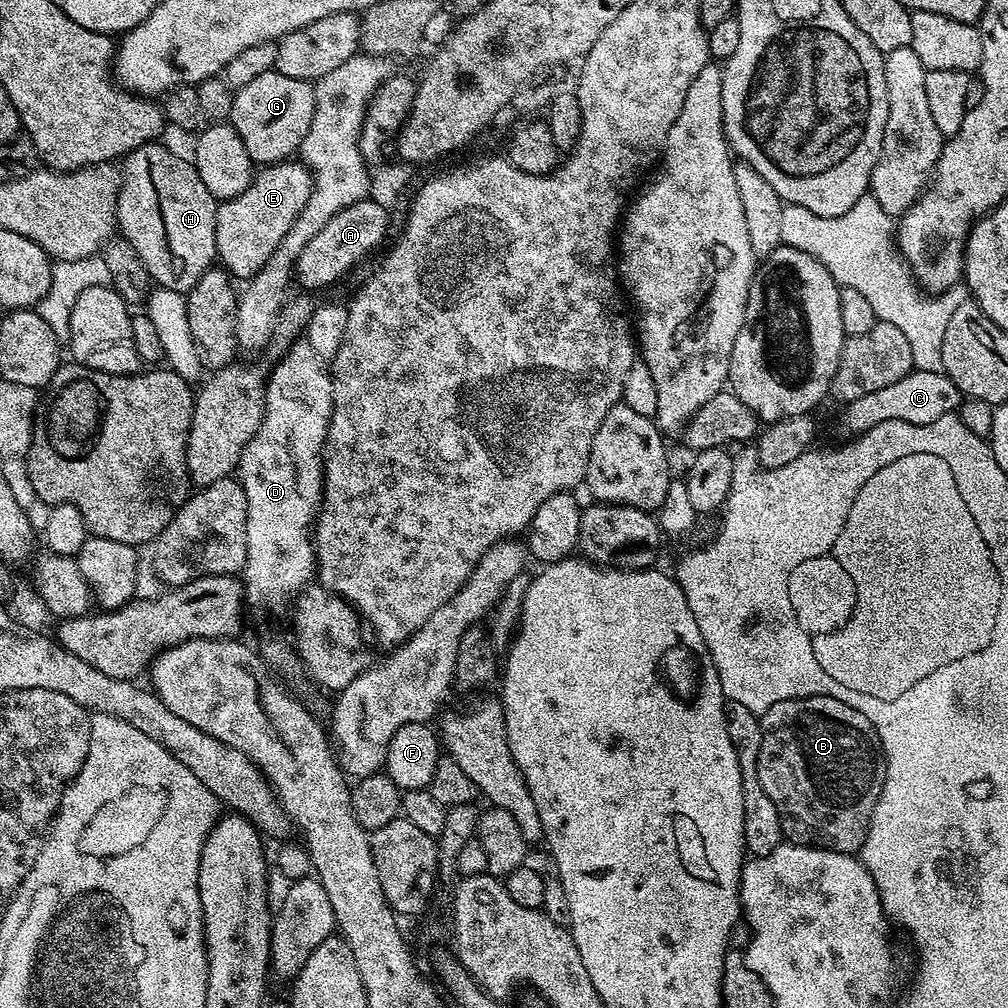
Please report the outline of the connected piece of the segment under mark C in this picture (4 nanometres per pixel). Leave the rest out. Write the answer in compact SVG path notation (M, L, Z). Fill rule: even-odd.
M915 369L906 374L906 378L898 378L890 386L882 390L873 390L863 398L854 398L854 402L843 405L839 410L840 421L836 428L841 437L861 436L866 430L882 422L910 422L914 426L926 426L926 422L938 422L938 418L951 416L961 407L962 394L954 382L943 372L931 373L927 370Z

